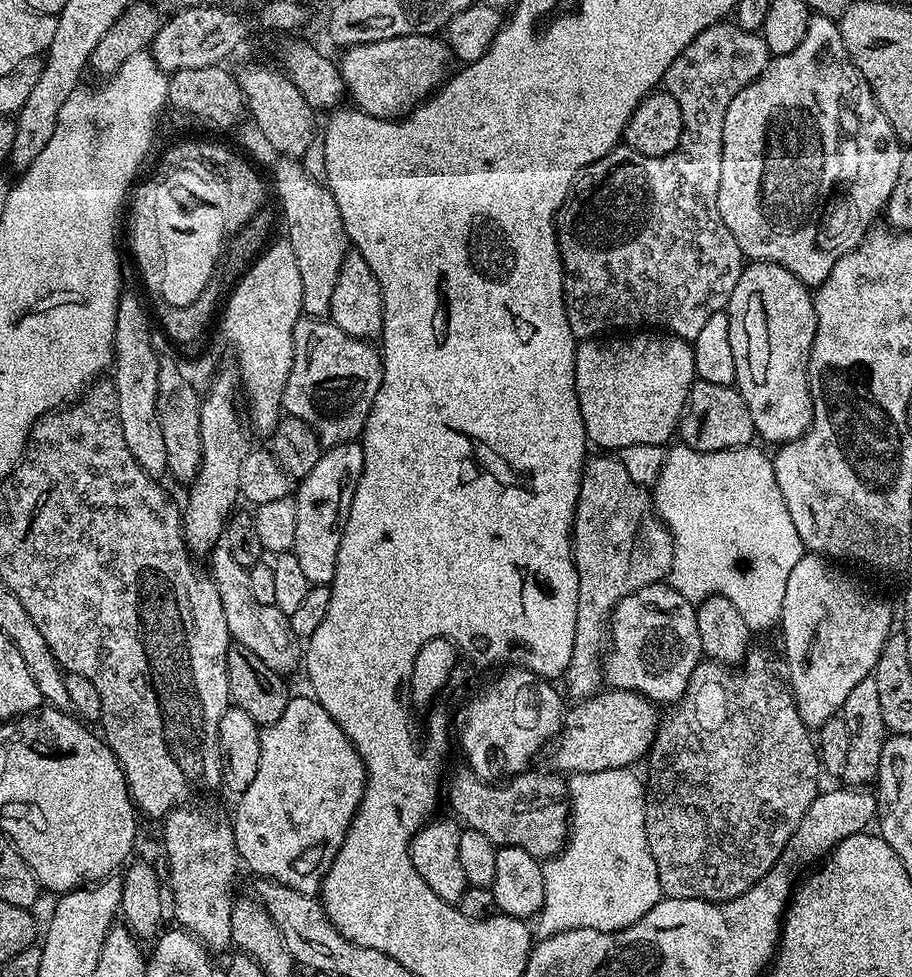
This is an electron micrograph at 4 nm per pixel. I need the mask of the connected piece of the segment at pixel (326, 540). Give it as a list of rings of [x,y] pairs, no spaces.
[[[363,443],[334,444],[321,451],[318,462],[314,462],[314,470],[310,470],[310,474],[303,476],[295,485],[294,503],[298,522],[292,551],[296,553],[309,585],[331,585],[336,577],[338,546],[344,536],[344,527],[350,514],[350,502],[354,502],[354,494],[362,478],[363,469]]]

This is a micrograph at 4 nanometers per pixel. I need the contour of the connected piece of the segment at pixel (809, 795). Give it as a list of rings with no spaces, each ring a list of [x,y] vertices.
[[[749,651],[744,663],[738,670],[727,664],[718,664],[715,660],[705,659],[699,663],[690,676],[688,688],[684,695],[674,704],[668,721],[659,725],[656,741],[652,751],[648,753],[647,763],[652,763],[652,773],[646,776],[644,793],[644,817],[646,818],[646,842],[650,846],[650,854],[658,866],[658,882],[660,891],[665,897],[674,900],[711,900],[727,902],[742,895],[750,886],[754,886],[778,862],[784,848],[790,842],[794,830],[798,830],[798,822],[802,822],[802,814],[810,810],[810,802],[818,795],[816,779],[822,776],[822,765],[813,733],[800,717],[796,709],[796,698],[789,685],[772,673],[772,664],[764,652]]]

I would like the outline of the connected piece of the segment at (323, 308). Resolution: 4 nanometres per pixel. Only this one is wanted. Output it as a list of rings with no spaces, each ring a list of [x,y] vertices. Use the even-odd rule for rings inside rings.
[[[280,158],[277,161],[272,176],[276,179],[282,224],[288,227],[286,239],[294,250],[294,258],[298,258],[298,274],[302,277],[303,315],[324,318],[328,316],[334,285],[338,283],[338,270],[342,270],[342,262],[350,251],[342,214],[338,210],[338,202],[334,202],[332,191],[312,178],[299,159]]]

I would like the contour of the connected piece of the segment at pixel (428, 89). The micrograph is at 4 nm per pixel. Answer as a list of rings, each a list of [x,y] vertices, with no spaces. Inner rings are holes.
[[[399,36],[386,38],[382,42],[356,44],[353,48],[343,49],[342,55],[344,57],[338,60],[338,67],[350,100],[352,96],[351,103],[360,111],[383,120],[403,117],[420,101],[433,95],[433,92],[445,83],[450,72],[450,49],[443,39],[436,36]]]

